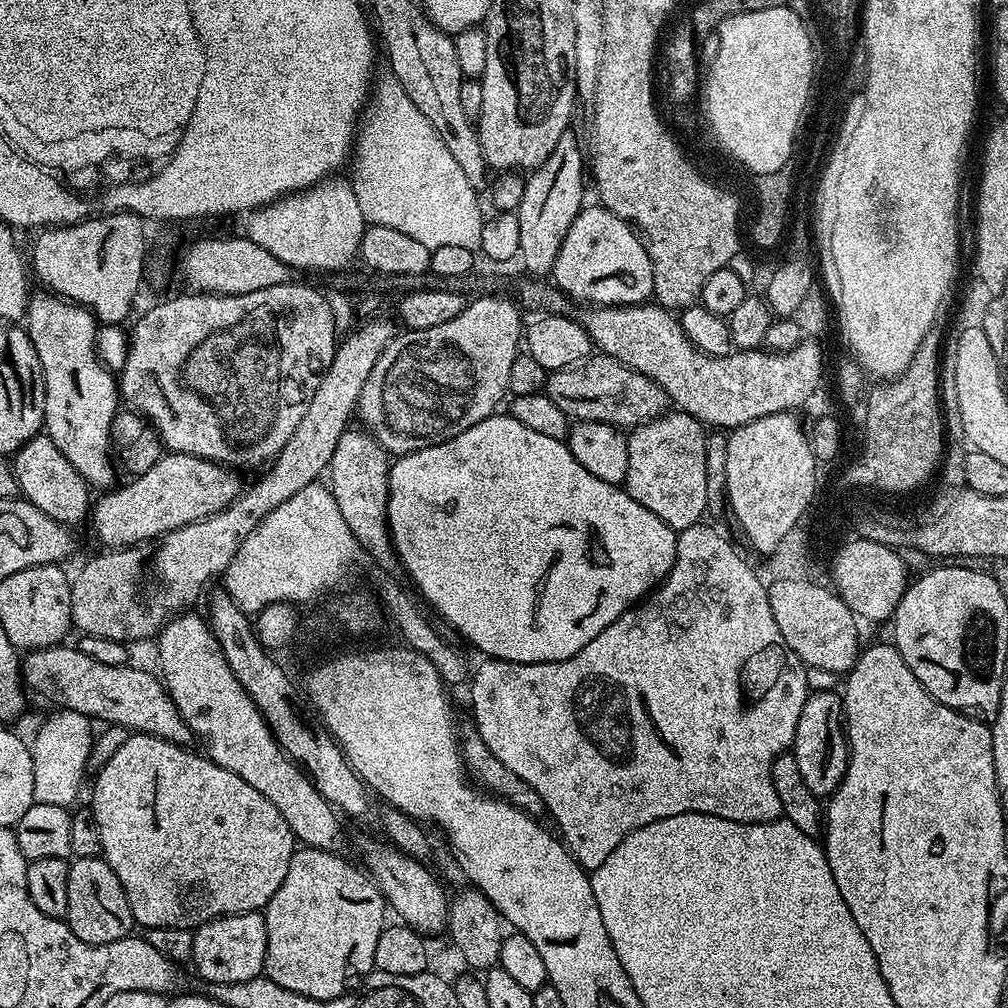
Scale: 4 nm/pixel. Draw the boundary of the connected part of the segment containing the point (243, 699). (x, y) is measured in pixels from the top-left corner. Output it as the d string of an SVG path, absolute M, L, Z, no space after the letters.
M188 610L183 614L173 615L158 633L158 641L160 640L158 675L164 681L168 696L180 711L181 718L188 723L193 737L204 743L203 751L209 760L230 770L230 774L238 774L242 782L254 786L254 790L258 790L262 798L270 798L270 802L278 806L278 814L286 818L286 826L290 826L290 830L301 845L339 853L340 843L344 840L343 834L340 833L341 817L331 804L324 801L322 794L312 785L312 780L304 769L287 752L280 749L279 742L272 737L272 731L268 729L268 723L262 718L258 706L252 701L242 682L238 682L234 670L230 670L226 654L222 654L222 646L218 646L208 620L203 615L195 616L194 612Z

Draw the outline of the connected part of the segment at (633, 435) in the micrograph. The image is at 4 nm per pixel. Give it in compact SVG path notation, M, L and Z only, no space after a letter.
M679 410L648 420L627 433L628 469L623 487L650 514L658 514L666 526L689 528L701 523L708 511L706 452L709 433L705 425Z

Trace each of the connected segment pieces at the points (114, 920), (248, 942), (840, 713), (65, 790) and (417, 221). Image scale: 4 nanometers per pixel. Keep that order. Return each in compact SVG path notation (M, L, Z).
M103 855L77 856L68 865L66 878L66 923L68 929L82 942L105 944L118 942L133 931L134 921L126 890L118 882L118 874L110 870Z
M260 912L219 916L195 929L191 963L196 964L197 974L208 984L246 982L263 973L265 958L266 922Z
M816 692L809 695L808 701L802 706L802 714L798 714L798 730L794 730L794 742L790 751L798 758L798 767L802 774L802 782L810 786L815 796L827 798L835 792L842 782L848 765L848 737L844 735L844 701L841 693Z
M56 710L53 713L37 730L36 741L30 744L34 762L34 801L68 808L77 803L76 795L84 784L84 770L90 766L94 724L89 717L77 712Z
M395 78L387 79L375 85L374 95L362 113L356 129L354 155L350 160L354 198L358 198L365 221L390 226L390 230L398 230L415 238L430 249L466 246L466 250L476 252L482 242L482 226L486 219L485 213L480 213L477 189L466 182L466 174L462 174L458 161L450 155L450 150L446 150L446 142L438 138L438 130L434 130L430 118L426 118L426 114L422 114L422 110L418 110L410 98L406 98L406 90L402 90Z

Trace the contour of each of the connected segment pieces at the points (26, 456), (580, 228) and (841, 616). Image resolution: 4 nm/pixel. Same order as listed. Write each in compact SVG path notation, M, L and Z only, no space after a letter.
M46 434L31 436L10 460L12 472L16 475L19 495L29 500L42 514L54 518L60 524L75 526L89 519L90 485L70 466L66 454L54 446L52 439Z
M585 206L574 218L562 250L552 267L551 279L565 297L581 300L584 306L642 304L652 296L652 263L632 225L603 206Z
M772 580L767 585L770 610L774 610L774 622L782 630L782 638L798 654L809 669L821 668L824 672L846 674L854 666L862 651L860 632L856 629L857 617L843 604L831 587L812 585L810 582Z

